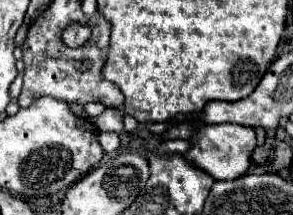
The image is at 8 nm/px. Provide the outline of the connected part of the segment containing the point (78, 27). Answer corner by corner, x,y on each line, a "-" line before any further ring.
72,22
68,24
64,30
62,30
62,42
68,46
68,48
78,48
82,44
86,44
90,40
90,26
88,24
78,24
78,22

